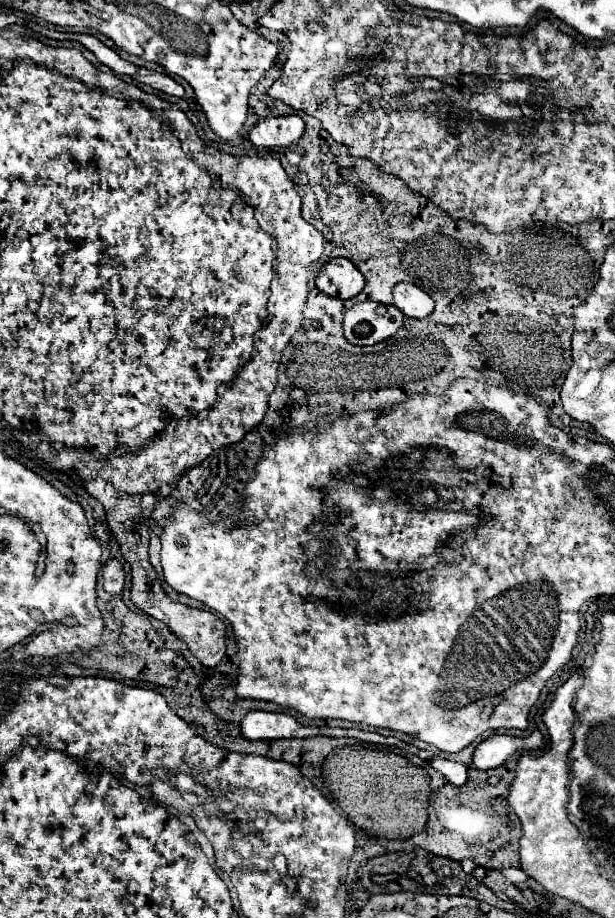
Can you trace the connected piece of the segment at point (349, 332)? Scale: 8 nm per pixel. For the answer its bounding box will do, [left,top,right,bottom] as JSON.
[344,302,404,346]

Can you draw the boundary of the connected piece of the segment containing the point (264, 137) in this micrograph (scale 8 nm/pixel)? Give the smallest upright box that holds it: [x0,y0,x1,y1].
[248,114,304,148]

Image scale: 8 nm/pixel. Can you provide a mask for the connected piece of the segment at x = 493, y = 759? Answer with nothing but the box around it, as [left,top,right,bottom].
[472,730,544,770]

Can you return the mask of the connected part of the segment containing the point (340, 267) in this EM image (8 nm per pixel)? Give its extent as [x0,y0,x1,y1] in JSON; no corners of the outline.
[316,258,364,300]

